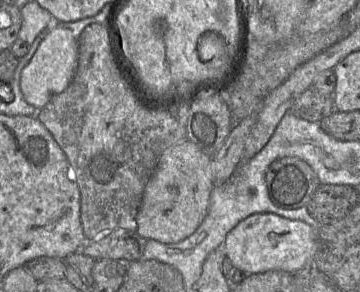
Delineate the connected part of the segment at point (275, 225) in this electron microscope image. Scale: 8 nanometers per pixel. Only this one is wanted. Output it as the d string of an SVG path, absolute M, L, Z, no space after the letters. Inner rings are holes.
M253 214L227 234L222 250L237 270L247 274L271 270L295 274L314 263L318 251L317 230L305 222L275 214Z

